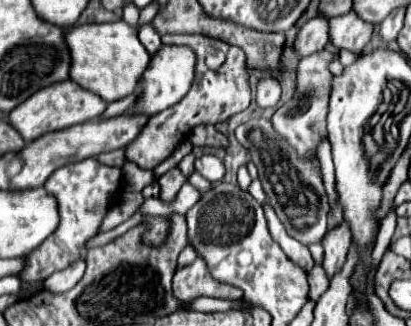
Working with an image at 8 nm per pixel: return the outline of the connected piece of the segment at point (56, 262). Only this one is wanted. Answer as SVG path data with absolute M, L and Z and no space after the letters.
M86 158L76 164L66 164L52 172L52 176L46 180L44 188L58 198L58 210L60 210L60 224L56 232L42 242L32 254L26 258L26 268L22 270L24 282L40 280L44 282L52 272L66 268L74 260L82 256L82 246L86 240L98 234L98 226L108 212L114 194L120 190L122 172L116 166L104 166L96 158Z

